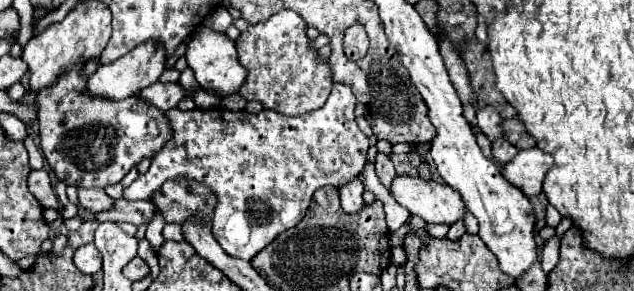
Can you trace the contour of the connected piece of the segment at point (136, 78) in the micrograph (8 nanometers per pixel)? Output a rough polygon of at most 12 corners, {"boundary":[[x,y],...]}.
{"boundary":[[147,41],[101,65],[88,61],[91,95],[125,99],[165,71],[165,47]]}

